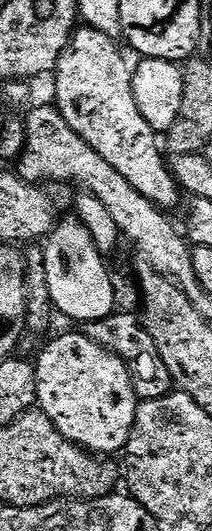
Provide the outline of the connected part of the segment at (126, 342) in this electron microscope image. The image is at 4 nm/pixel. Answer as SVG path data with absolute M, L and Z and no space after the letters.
M113 311L112 315L106 318L87 321L82 328L84 335L124 360L128 365L128 372L132 375L137 401L143 402L170 395L174 390L174 381L170 370L166 370L166 362L162 362L162 354L158 354L158 346L148 332L147 323L139 315L136 317L132 312L120 311Z

